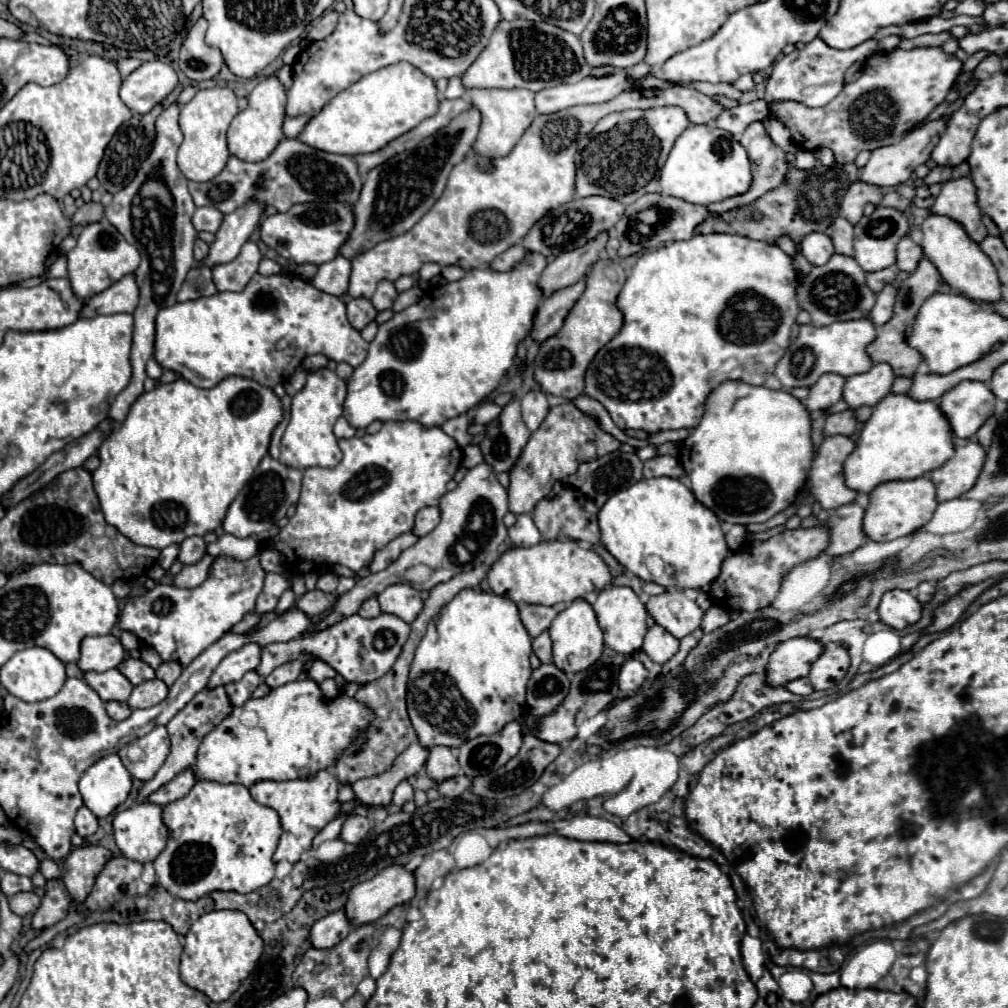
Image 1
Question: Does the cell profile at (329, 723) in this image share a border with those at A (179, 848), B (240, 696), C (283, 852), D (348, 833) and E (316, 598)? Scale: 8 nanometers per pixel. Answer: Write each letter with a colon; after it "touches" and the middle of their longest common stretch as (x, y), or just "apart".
A: touches (223, 783)
B: touches (243, 703)
C: touches (290, 779)
D: apart
E: apart

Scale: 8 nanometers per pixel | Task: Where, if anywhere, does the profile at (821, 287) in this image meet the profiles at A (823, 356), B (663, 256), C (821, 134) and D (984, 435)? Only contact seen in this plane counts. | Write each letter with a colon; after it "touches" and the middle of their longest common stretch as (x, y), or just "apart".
A: touches (838, 320)
B: touches (796, 293)
C: apart
D: apart

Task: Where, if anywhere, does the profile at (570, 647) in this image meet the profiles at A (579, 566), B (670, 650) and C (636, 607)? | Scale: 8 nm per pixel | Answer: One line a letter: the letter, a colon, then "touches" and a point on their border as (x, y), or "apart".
A: touches (576, 598)
B: apart
C: touches (599, 626)

